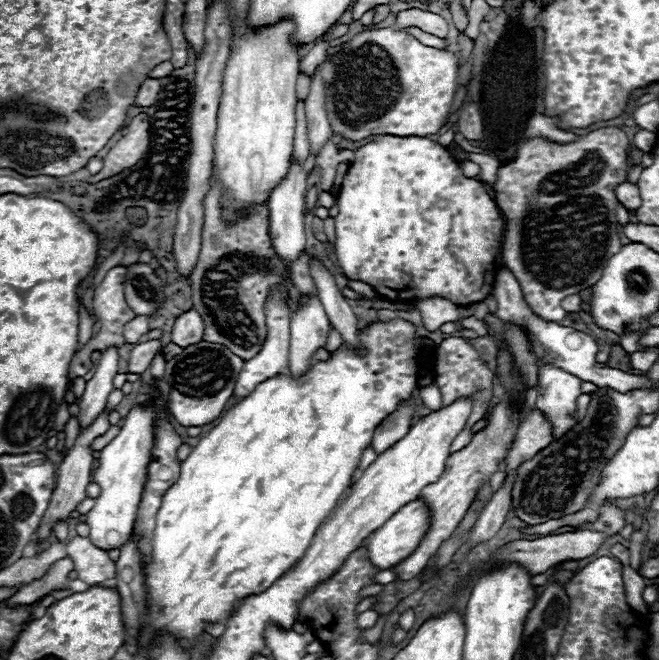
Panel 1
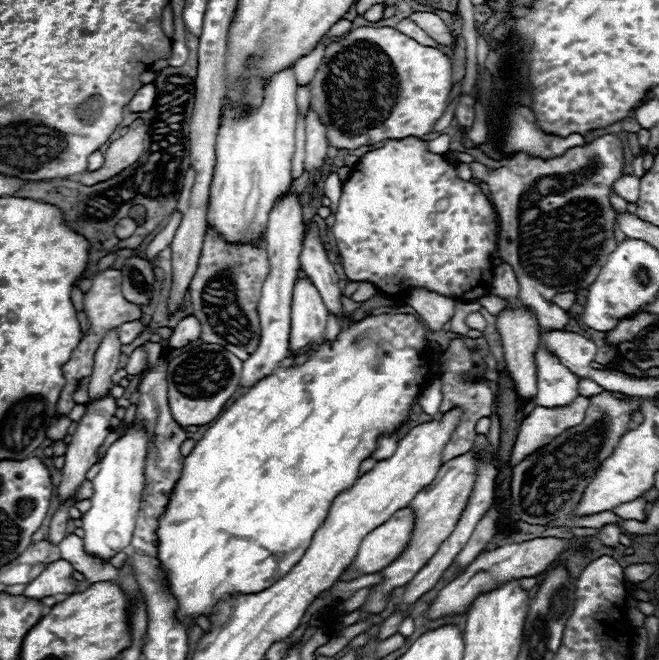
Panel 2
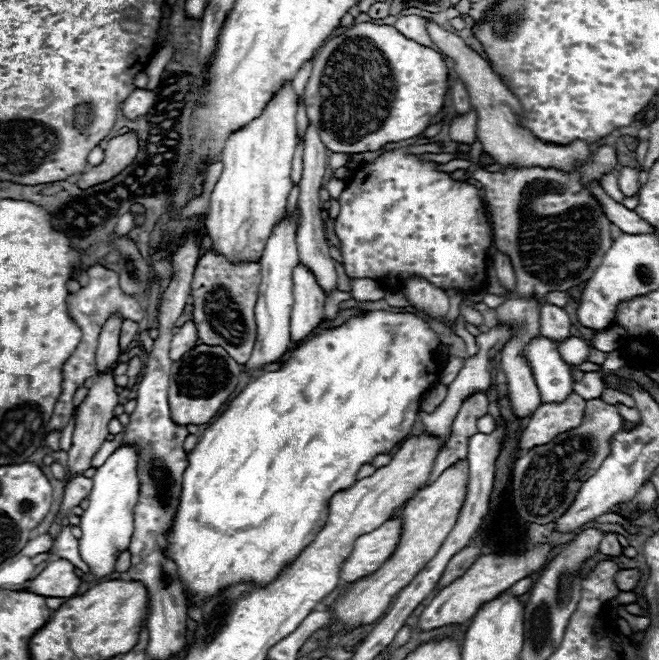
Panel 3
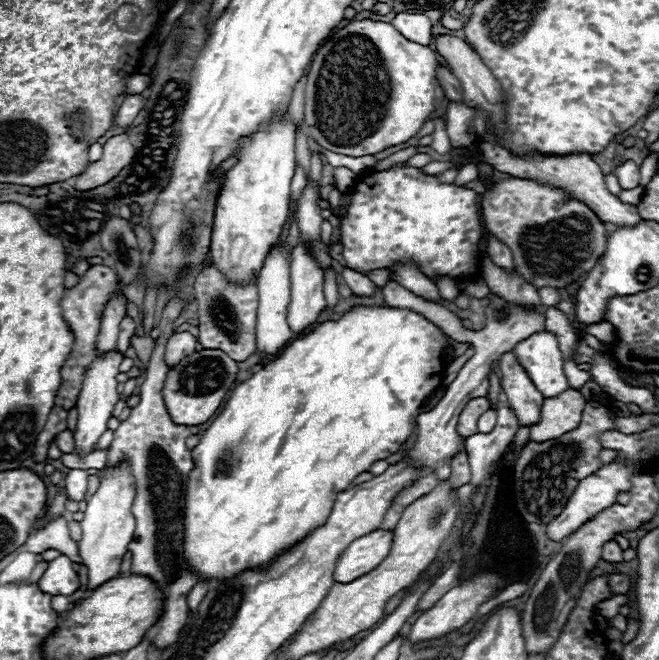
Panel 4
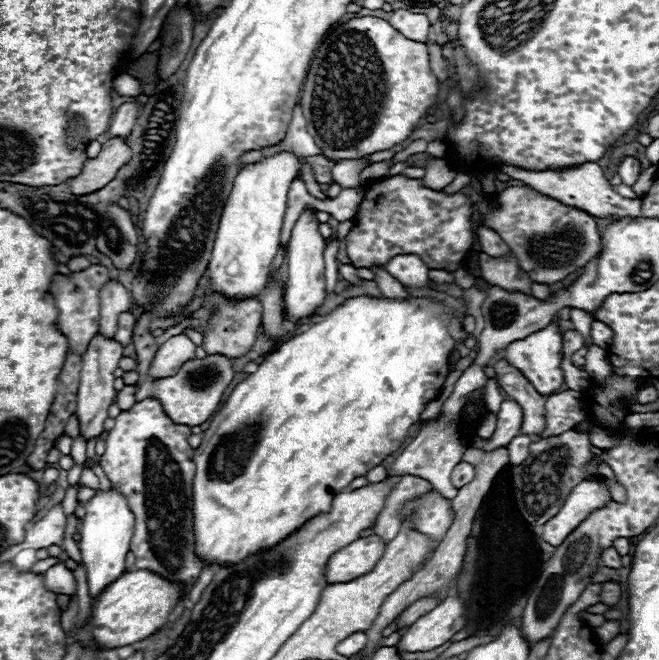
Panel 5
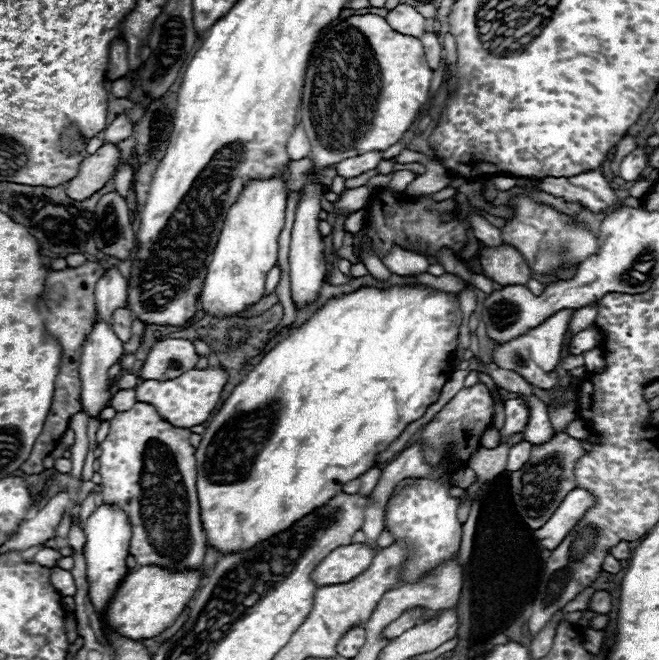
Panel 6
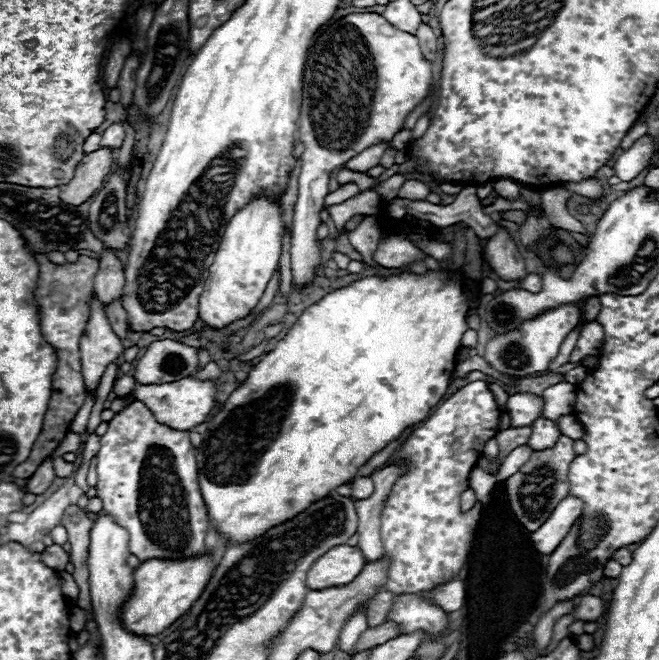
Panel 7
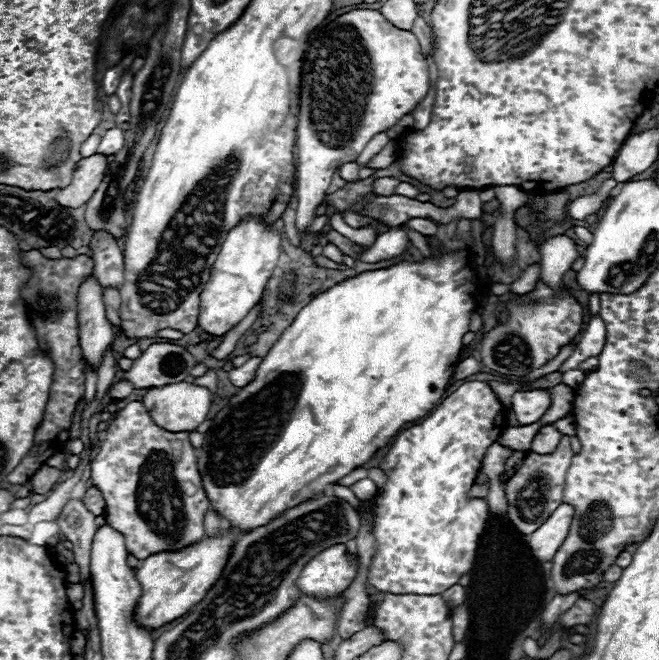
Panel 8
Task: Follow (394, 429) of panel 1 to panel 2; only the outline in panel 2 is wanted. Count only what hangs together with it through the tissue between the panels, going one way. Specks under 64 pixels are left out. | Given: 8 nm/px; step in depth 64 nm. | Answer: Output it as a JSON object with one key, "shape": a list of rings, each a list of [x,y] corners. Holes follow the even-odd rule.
{"shape":[[[394,432],[392,436],[384,436],[384,438],[380,438],[380,442],[378,442],[378,450],[372,454],[372,458],[378,462],[378,460],[386,460],[386,458],[390,458],[392,454],[394,454],[394,450],[396,450],[396,442],[398,440],[398,432]]]}

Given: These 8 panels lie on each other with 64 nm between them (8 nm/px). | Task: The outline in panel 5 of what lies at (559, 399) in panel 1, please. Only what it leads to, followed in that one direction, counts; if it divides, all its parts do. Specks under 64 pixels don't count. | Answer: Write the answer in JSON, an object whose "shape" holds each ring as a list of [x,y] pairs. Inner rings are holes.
{"shape":[[[556,316],[546,328],[522,338],[522,340],[516,340],[512,344],[508,344],[500,356],[514,368],[518,368],[526,378],[528,382],[540,392],[540,394],[552,394],[554,390],[558,390],[564,382],[564,374],[562,374],[562,368],[560,368],[560,362],[562,362],[562,332],[560,332],[560,318]]]}

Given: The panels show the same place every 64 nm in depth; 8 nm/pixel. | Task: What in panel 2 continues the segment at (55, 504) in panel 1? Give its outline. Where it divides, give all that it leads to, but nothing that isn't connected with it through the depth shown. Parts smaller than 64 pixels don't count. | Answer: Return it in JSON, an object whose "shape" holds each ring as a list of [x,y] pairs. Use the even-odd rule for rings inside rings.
{"shape":[[[110,392],[104,398],[88,402],[84,406],[86,406],[86,412],[78,420],[78,428],[72,434],[72,442],[68,444],[68,450],[66,450],[66,460],[64,460],[64,468],[62,468],[62,480],[60,480],[60,486],[58,486],[58,498],[60,498],[60,502],[64,502],[68,496],[72,496],[76,492],[76,488],[80,486],[80,482],[86,480],[86,472],[96,464],[98,448],[104,444],[106,436],[110,434],[110,418],[114,416],[114,412],[118,408],[116,400],[114,400],[114,396]]]}

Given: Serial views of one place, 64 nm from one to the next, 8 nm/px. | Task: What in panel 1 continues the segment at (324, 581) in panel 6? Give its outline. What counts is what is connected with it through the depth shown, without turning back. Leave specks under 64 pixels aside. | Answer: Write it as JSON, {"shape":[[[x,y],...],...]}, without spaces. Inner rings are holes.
{"shape":[[[414,500],[400,508],[388,522],[366,538],[370,562],[380,568],[392,568],[414,552],[428,528],[428,512],[424,502]]]}

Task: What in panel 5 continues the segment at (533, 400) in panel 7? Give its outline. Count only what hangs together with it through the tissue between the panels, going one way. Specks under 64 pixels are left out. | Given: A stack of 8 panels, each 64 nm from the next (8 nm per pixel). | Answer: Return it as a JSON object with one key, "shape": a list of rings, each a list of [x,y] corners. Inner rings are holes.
{"shape":[[[504,400],[500,414],[498,414],[498,426],[496,426],[492,440],[484,442],[476,436],[472,440],[472,446],[482,448],[482,450],[496,450],[496,448],[508,446],[510,440],[520,434],[520,428],[522,428],[522,408],[520,408],[520,404],[514,402],[514,400]]]}

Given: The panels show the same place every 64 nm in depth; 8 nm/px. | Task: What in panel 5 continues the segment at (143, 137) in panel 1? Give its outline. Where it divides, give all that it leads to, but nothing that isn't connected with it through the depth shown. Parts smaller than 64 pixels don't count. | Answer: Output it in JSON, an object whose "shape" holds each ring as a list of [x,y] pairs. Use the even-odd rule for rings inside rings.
{"shape":[[[110,138],[106,144],[102,144],[100,154],[96,158],[88,158],[82,172],[70,180],[70,192],[84,196],[104,188],[130,160],[130,156],[132,150],[124,144],[122,138]]]}

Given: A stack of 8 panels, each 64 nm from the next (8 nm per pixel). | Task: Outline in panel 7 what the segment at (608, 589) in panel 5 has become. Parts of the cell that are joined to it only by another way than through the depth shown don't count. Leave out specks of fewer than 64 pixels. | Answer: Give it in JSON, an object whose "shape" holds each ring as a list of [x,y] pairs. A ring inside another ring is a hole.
{"shape":[[[582,596],[578,608],[574,608],[570,614],[576,618],[576,620],[584,620],[584,622],[592,622],[592,620],[598,620],[602,614],[604,614],[604,602],[596,596]]]}

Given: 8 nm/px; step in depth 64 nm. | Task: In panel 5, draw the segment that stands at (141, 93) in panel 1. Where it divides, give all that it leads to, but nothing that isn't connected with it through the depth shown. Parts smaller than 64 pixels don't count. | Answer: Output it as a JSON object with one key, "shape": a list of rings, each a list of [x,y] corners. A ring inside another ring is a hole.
{"shape":[[[132,102],[122,104],[116,110],[116,114],[112,116],[112,122],[108,128],[110,138],[128,138],[134,128],[134,122],[136,122],[136,112],[138,112],[136,104],[132,104]]]}

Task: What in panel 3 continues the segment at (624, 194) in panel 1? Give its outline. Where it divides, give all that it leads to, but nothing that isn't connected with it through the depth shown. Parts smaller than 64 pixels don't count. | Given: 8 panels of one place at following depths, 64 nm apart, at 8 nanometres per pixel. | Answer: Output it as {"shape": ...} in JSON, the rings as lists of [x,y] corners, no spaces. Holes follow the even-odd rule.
{"shape":[[[624,166],[618,170],[618,186],[626,196],[632,196],[638,190],[638,174],[640,170],[630,166]]]}

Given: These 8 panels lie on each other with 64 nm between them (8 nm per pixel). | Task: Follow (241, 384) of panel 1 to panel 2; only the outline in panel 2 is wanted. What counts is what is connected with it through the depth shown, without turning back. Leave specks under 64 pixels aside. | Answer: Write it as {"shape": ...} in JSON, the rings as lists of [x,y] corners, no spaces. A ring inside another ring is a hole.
{"shape":[[[290,192],[276,204],[266,228],[266,252],[270,262],[270,272],[262,284],[262,296],[258,302],[258,318],[260,318],[260,342],[256,352],[244,360],[240,384],[250,388],[256,380],[272,374],[282,360],[290,356],[290,312],[292,312],[292,290],[296,282],[296,274],[300,270],[298,258],[302,252],[302,234],[304,234],[304,220],[302,220],[302,204],[298,196]]]}

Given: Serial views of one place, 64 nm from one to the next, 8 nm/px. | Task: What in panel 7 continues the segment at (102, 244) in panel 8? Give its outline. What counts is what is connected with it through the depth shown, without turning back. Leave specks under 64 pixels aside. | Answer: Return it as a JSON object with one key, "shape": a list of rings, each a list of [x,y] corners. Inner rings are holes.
{"shape":[[[104,248],[104,254],[98,258],[98,272],[94,278],[96,294],[100,296],[100,302],[108,306],[114,298],[122,296],[126,278],[124,278],[124,266],[118,260],[116,252],[112,248]]]}

